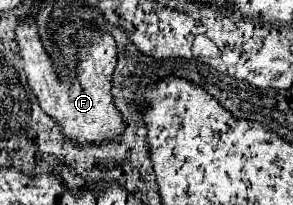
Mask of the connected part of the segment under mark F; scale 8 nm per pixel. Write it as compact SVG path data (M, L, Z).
M28 17L22 25L18 25L16 41L24 61L24 73L28 77L28 85L32 87L46 115L52 115L52 119L62 127L62 135L66 139L74 141L78 147L84 147L84 145L112 141L118 135L122 135L126 123L112 99L112 73L116 67L116 43L112 35L96 33L92 29L78 31L78 43L82 45L82 49L78 55L80 65L76 69L76 81L72 83L60 81L56 77L52 61L38 39L38 29L32 17Z

